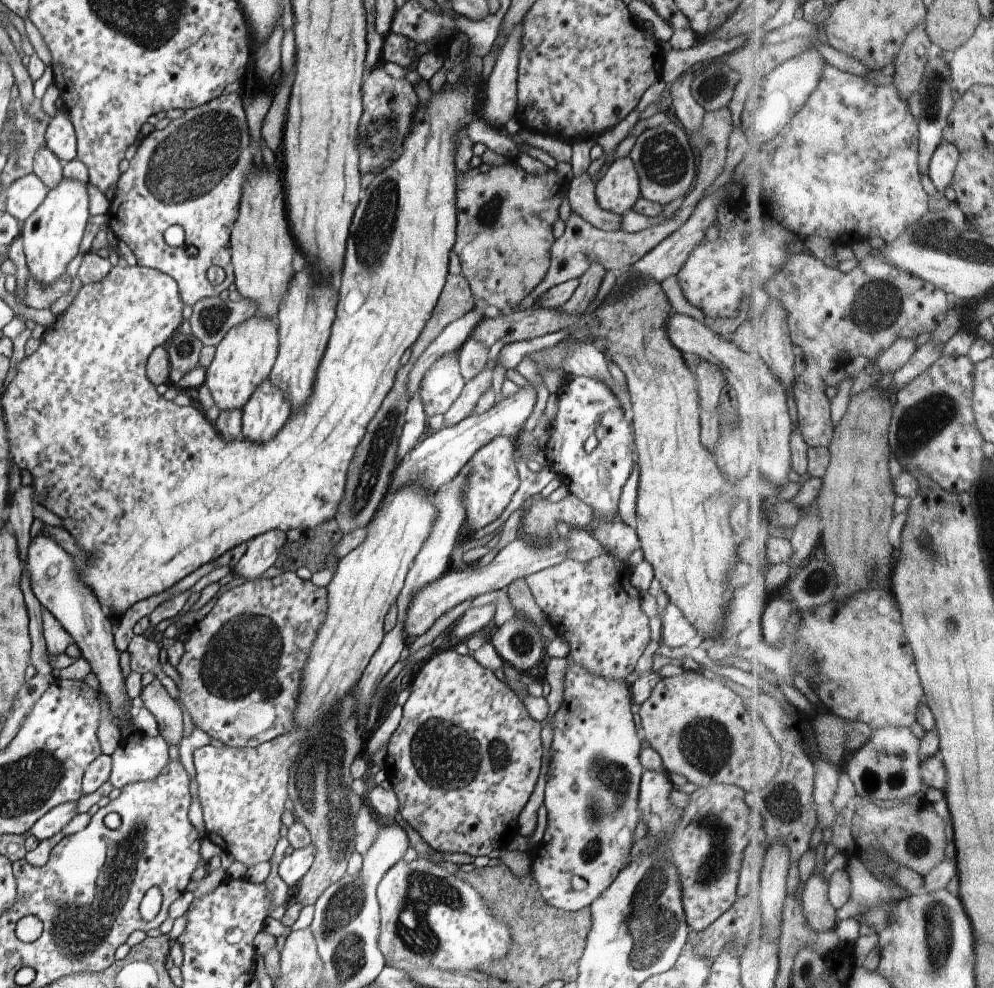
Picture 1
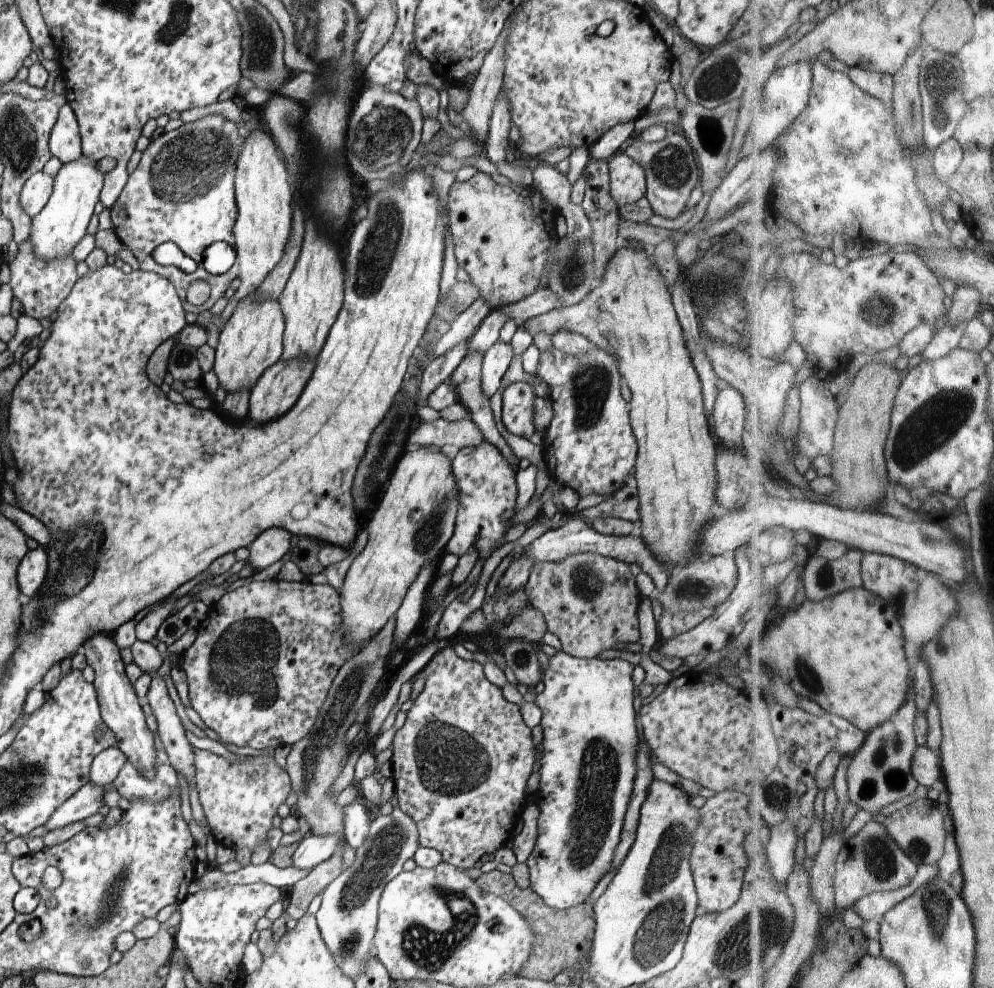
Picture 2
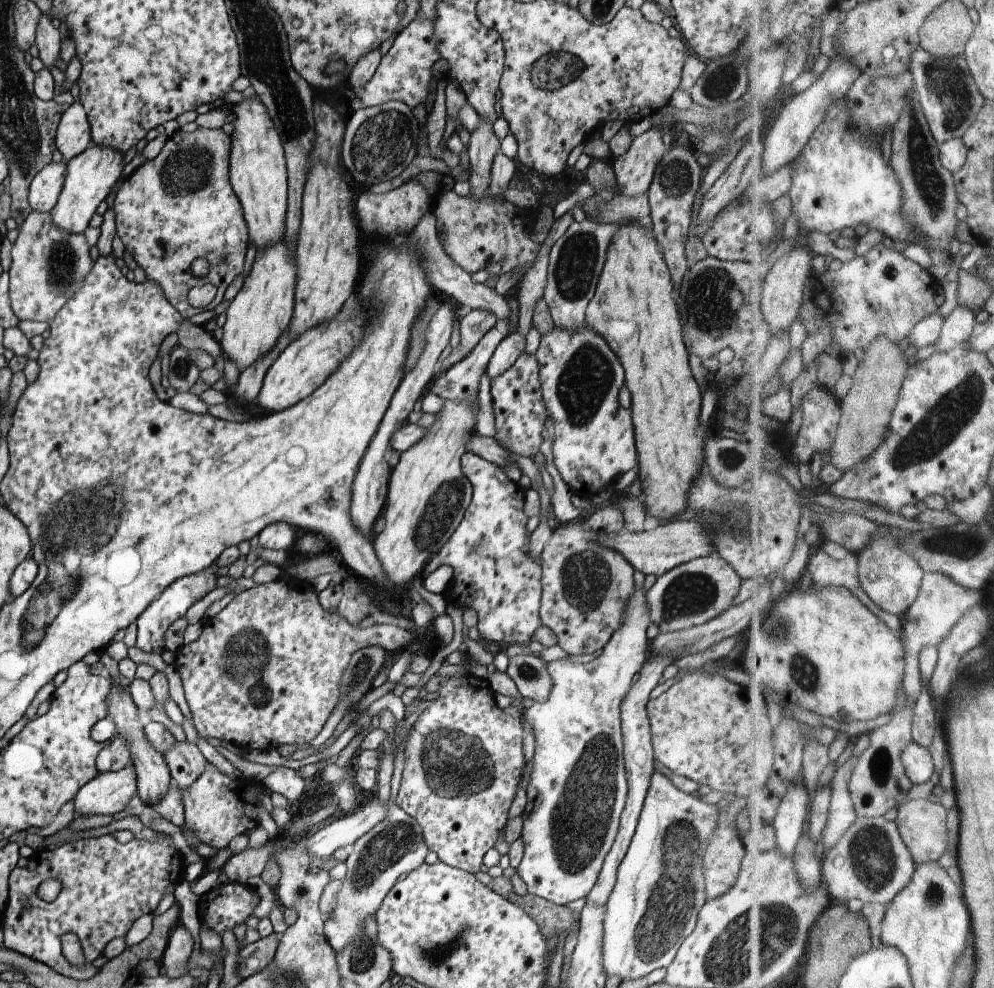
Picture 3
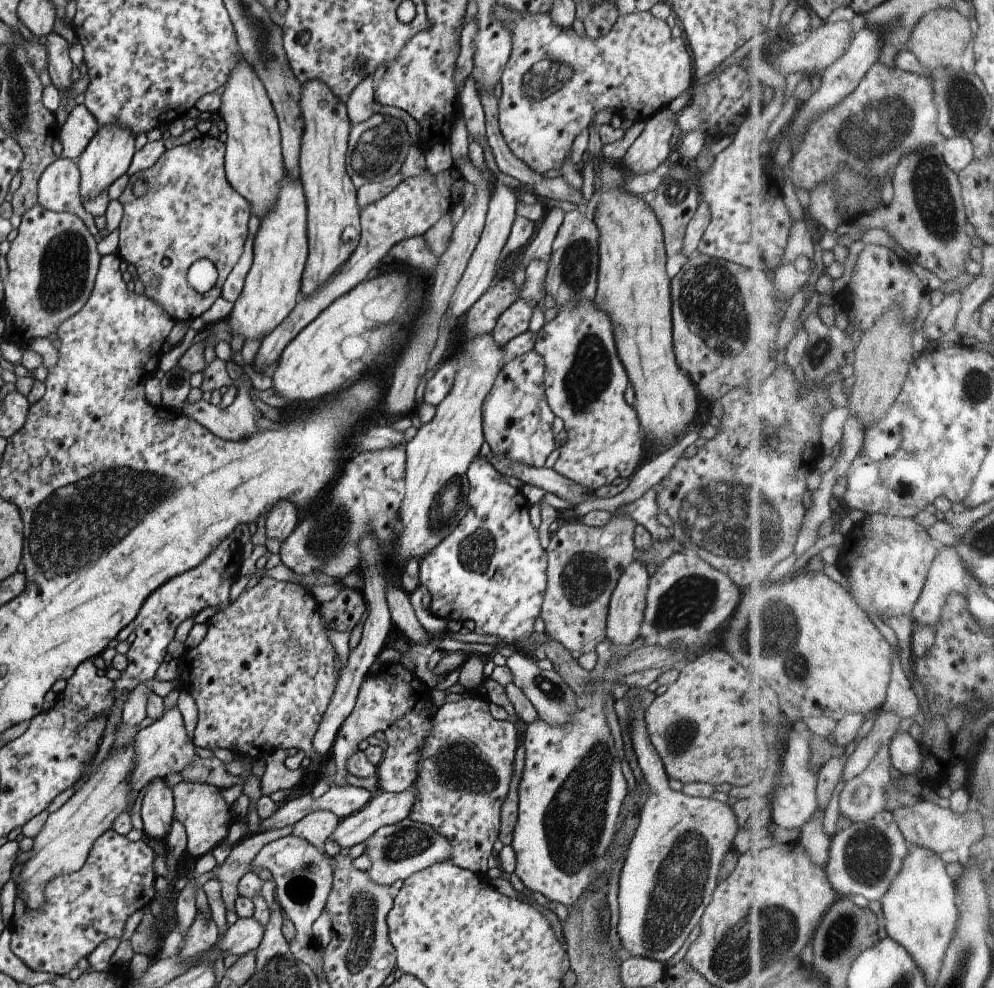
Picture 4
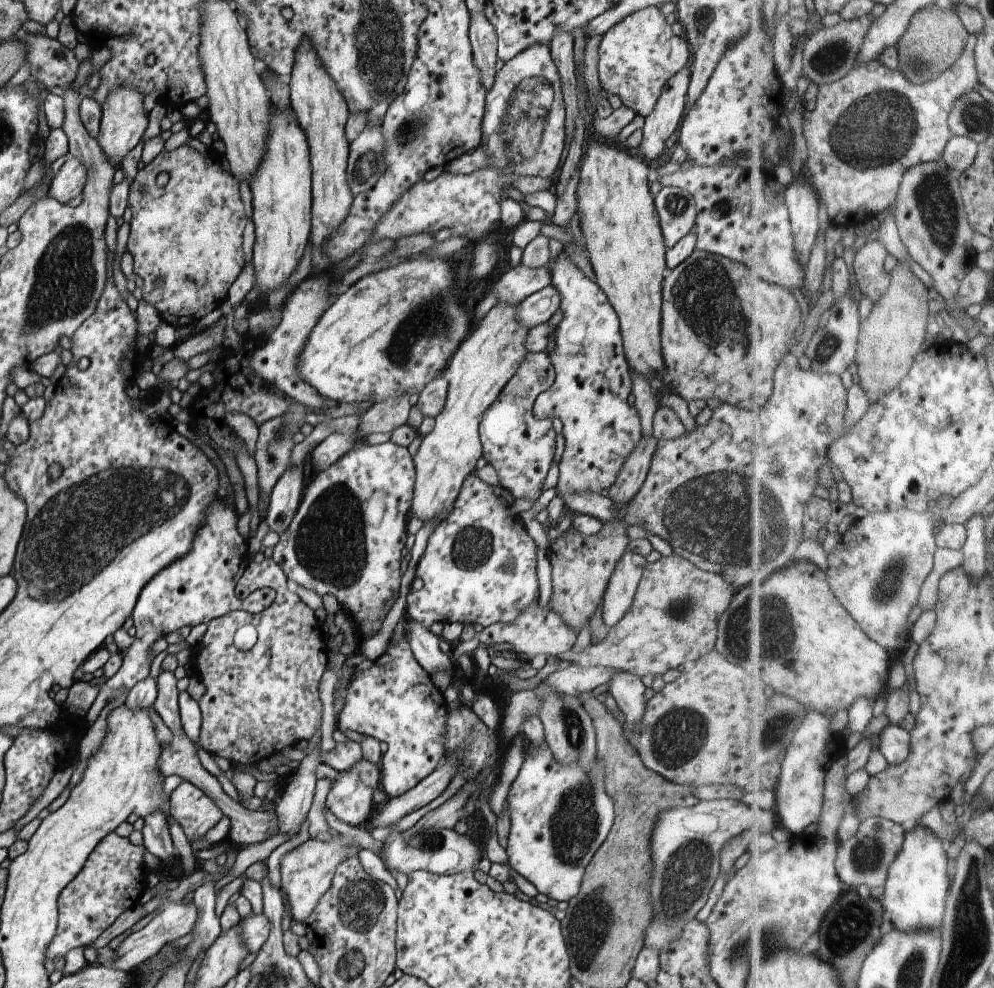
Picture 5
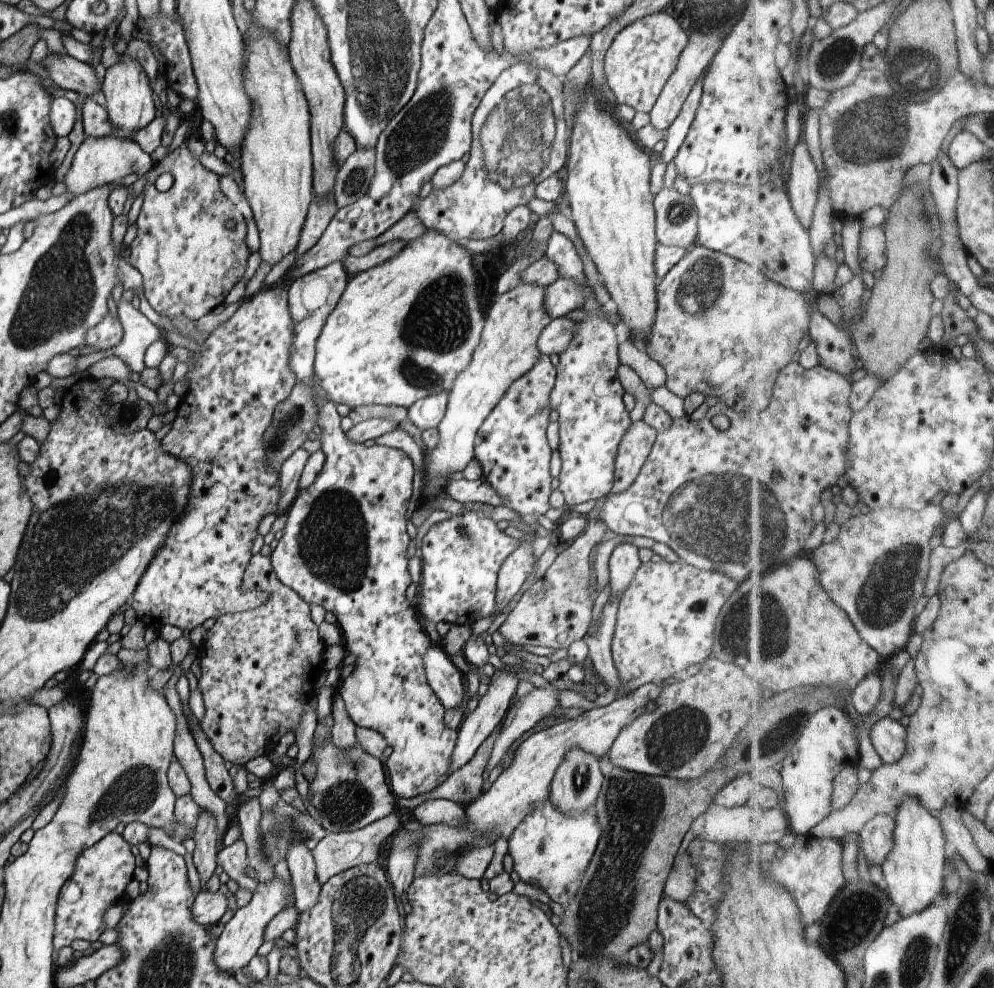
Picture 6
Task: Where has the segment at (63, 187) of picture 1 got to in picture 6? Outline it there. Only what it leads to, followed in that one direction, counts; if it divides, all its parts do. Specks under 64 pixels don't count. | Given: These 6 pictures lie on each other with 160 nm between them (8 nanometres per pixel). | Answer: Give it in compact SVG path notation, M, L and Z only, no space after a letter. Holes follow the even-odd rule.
M124 51L118 61L106 69L101 91L106 99L104 108L113 124L112 136L134 141L133 134L154 120L158 108L154 103L154 93L150 82L142 64L128 51Z

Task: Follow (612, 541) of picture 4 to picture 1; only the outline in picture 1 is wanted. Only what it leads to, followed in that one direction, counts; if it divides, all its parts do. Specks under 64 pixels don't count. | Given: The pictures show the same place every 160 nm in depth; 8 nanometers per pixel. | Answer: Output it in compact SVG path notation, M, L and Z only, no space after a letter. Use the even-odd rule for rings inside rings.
M602 555L589 561L566 559L560 564L539 570L525 577L536 604L546 616L546 621L556 625L558 636L568 642L568 657L585 666L594 674L607 679L625 679L634 671L638 658L650 642L649 617L640 607L640 592L630 586L630 572L624 572L624 562L612 555Z

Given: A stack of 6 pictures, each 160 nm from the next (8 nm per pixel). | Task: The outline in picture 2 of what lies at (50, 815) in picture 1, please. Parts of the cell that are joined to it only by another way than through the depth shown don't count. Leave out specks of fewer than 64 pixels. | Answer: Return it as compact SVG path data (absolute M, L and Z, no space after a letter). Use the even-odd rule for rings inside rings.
M90 781L60 806L53 816L48 819L45 827L48 831L53 831L84 820L93 814L98 814L100 808L105 805L104 799L102 799L105 787Z

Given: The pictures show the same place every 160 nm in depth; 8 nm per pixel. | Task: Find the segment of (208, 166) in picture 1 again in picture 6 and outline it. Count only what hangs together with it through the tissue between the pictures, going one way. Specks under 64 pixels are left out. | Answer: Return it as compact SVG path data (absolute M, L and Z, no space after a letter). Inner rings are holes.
M186 144L167 154L148 173L148 182L142 193L143 204L135 220L137 235L129 246L127 263L141 274L146 300L156 312L170 319L184 315L197 321L216 306L224 304L235 284L245 276L247 260L252 254L246 243L246 221L238 207L222 193L220 176L194 158ZM164 172L172 174L173 184L168 191L160 192L154 182ZM228 220L236 222L233 230L226 227Z

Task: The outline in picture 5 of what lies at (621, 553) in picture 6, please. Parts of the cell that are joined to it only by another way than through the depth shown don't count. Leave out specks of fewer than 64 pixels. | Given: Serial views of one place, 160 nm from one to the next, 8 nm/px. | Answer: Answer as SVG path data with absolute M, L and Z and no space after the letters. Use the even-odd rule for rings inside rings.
M630 549L619 558L603 596L603 622L608 628L630 610L646 565L646 557Z

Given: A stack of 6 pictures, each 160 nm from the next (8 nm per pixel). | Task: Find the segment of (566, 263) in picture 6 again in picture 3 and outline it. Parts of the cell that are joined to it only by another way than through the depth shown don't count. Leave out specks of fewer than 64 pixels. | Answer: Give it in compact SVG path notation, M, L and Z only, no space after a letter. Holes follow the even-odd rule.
M555 325L541 336L535 356L543 402L547 413L554 420L554 466L572 495L591 500L599 490L612 487L619 477L638 467L631 410L625 410L619 404L620 388L625 384L622 364L606 340L592 332L588 325L576 332L556 328Z

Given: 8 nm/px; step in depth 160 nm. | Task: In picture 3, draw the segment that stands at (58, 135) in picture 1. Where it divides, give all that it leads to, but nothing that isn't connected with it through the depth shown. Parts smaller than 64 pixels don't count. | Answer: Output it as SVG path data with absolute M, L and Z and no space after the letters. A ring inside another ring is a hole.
M76 101L62 114L55 135L56 149L64 157L65 163L68 163L85 152L92 144L91 141L90 124L88 124L86 112L82 104Z

